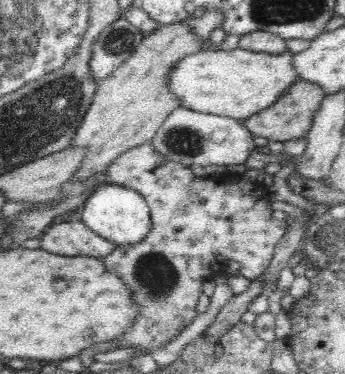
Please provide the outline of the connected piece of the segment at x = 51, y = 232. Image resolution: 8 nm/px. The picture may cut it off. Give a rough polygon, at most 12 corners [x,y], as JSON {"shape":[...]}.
{"shape":[[83,221],[53,224],[39,238],[57,255],[103,259],[118,246]]}

